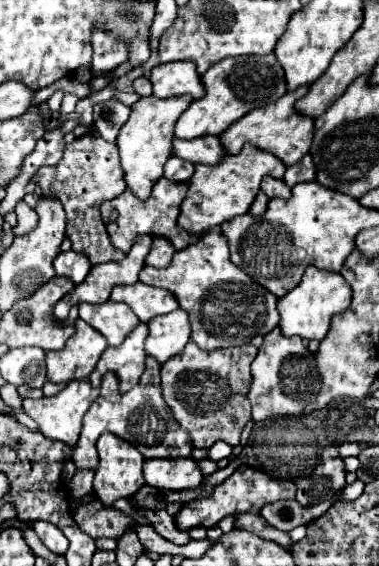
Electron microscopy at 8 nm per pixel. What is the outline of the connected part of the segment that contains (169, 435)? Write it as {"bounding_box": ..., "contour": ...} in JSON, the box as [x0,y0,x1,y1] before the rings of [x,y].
{"bounding_box":[72,373,192,469],"contour":[[[106,373],[102,385],[100,385],[100,397],[90,405],[84,417],[80,441],[74,447],[72,461],[78,469],[96,469],[98,459],[96,459],[96,441],[98,437],[110,431],[116,437],[122,437],[130,441],[136,447],[142,447],[142,455],[146,459],[150,457],[190,457],[192,443],[190,437],[180,429],[180,425],[174,421],[170,407],[162,399],[162,389],[160,387],[140,387],[136,385],[128,393],[118,393],[118,379],[114,373]]]}

